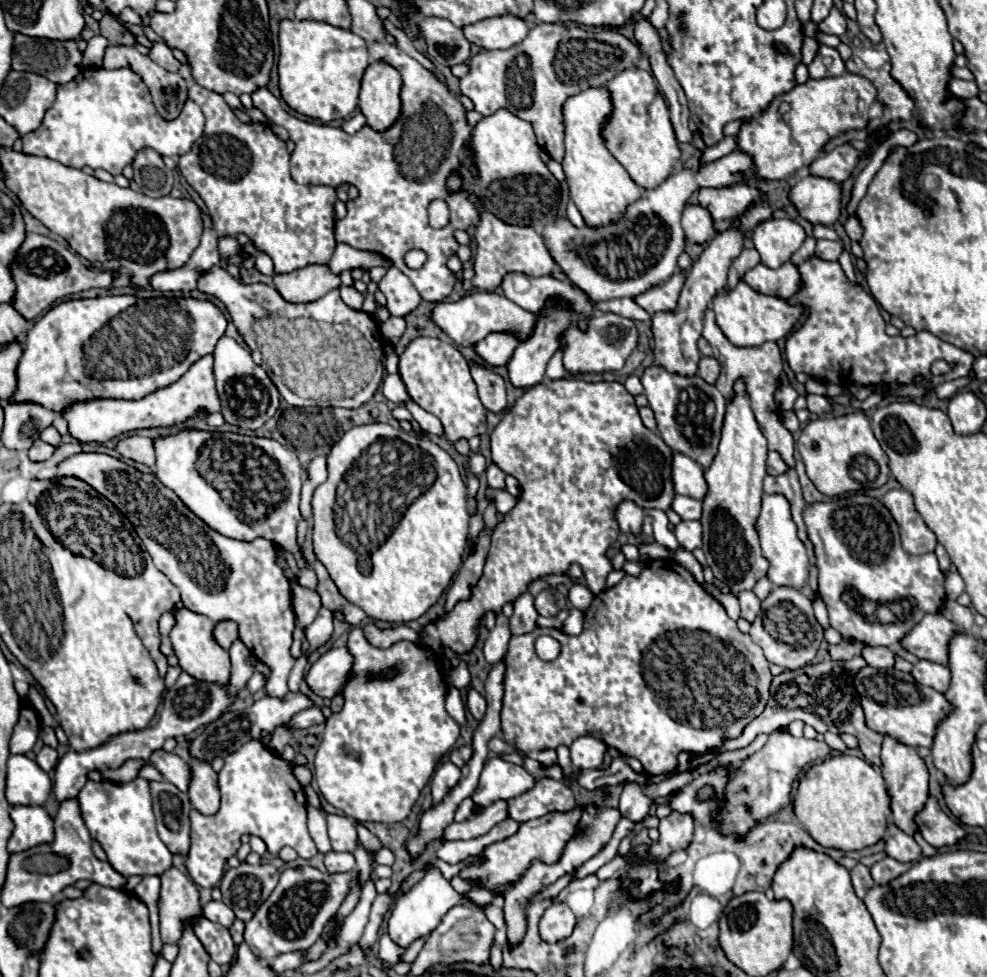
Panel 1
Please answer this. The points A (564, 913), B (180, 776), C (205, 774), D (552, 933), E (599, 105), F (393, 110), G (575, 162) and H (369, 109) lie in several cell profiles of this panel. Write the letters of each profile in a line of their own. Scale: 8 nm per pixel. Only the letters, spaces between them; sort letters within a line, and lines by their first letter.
A D
B
C
E G
F H

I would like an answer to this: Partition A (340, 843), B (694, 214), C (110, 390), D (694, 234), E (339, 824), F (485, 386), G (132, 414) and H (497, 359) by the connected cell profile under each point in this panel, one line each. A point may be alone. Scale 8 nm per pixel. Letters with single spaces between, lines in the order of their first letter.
A E
B D
C
F
G
H

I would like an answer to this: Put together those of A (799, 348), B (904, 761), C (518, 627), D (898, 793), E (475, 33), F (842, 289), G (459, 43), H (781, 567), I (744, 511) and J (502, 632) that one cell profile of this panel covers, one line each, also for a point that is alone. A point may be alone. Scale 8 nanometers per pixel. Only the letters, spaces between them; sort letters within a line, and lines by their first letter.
A F
B D
C
E
G
H
I
J

